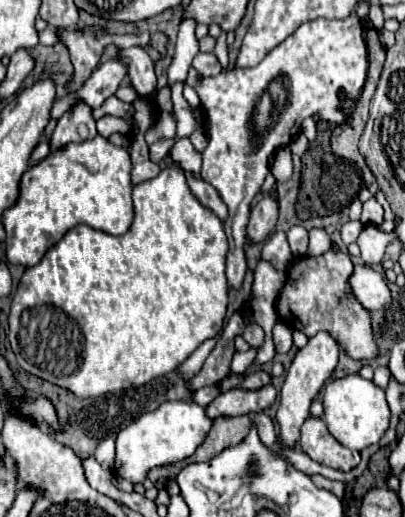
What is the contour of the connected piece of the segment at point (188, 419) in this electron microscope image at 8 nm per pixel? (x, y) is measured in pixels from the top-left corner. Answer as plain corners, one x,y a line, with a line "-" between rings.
186,400
164,402
154,412
142,414
136,422
132,422
130,426
118,432
114,472
130,480
132,484
144,482
150,468
176,464
192,456
196,448
204,442
210,426
212,426
212,420
208,418
206,408
202,408
200,404
186,402

